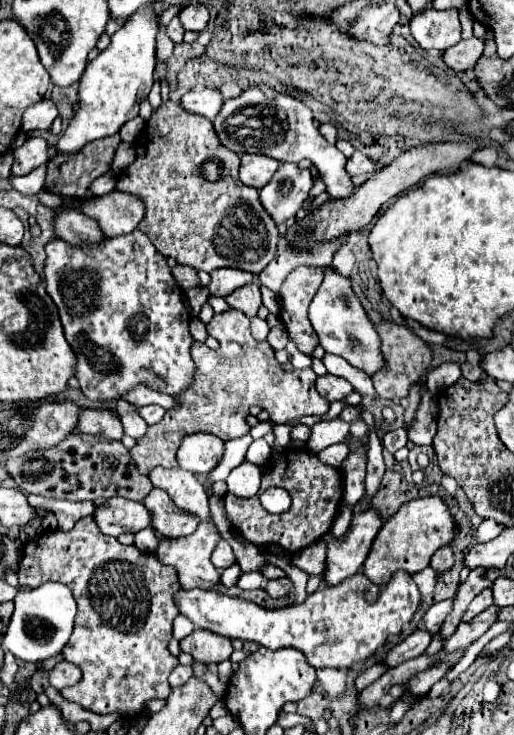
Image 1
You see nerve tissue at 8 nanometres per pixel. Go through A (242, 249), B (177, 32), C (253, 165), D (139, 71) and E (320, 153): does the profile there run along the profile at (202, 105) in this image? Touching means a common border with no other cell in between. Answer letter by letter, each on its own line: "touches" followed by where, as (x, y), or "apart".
A: touches (194, 113)
B: apart
C: apart
D: apart
E: touches (218, 111)

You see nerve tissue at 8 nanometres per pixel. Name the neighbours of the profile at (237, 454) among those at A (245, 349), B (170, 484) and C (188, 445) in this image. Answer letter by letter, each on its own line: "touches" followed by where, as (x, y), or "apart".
A: touches (237, 437)
B: touches (203, 484)
C: touches (219, 462)

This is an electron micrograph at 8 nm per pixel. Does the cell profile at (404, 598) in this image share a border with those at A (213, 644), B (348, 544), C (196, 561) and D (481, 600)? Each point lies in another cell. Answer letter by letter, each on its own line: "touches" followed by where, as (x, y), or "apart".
A: touches (213, 632)
B: touches (341, 580)
C: touches (196, 588)
D: apart

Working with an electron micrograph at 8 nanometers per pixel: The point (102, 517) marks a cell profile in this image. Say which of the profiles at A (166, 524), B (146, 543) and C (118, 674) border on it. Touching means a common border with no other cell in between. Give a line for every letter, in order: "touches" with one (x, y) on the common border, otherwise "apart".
A: touches (150, 512)
B: touches (143, 529)
C: touches (99, 528)

